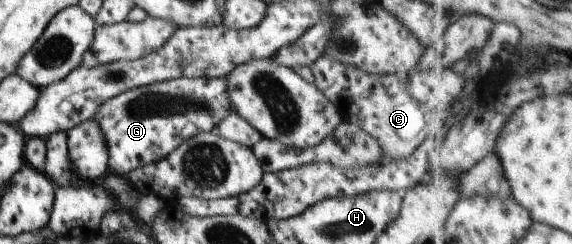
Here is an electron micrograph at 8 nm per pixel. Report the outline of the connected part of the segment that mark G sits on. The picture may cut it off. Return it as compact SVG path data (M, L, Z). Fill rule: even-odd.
M186 77L170 81L153 83L144 87L131 89L109 99L96 111L93 121L98 123L104 143L108 147L108 171L116 175L127 176L142 165L158 163L172 153L183 141L200 132L215 131L218 123L226 119L232 110L228 97L228 77Z

